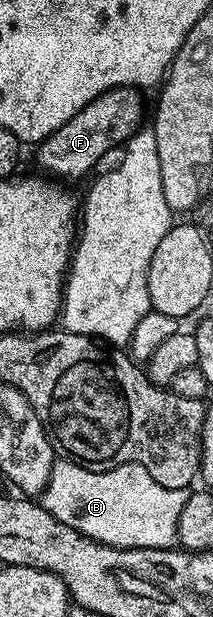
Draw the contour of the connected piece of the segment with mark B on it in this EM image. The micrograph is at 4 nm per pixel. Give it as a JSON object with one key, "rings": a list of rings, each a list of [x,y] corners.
{"rings":[[[57,459],[39,503],[59,523],[67,523],[92,541],[116,549],[167,549],[177,541],[179,515],[188,498],[186,490],[155,483],[142,465],[120,465],[96,473],[74,461]]]}

